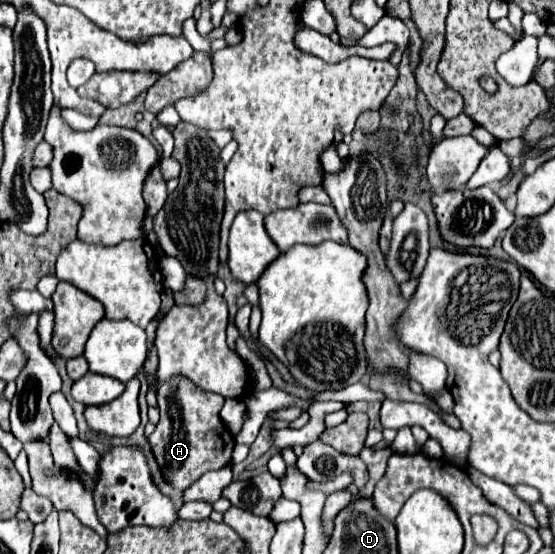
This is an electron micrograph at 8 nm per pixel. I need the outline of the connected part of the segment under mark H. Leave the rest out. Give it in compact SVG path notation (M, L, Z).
M169 379L169 383L159 385L157 401L161 419L149 437L149 445L165 481L173 489L185 489L205 471L217 471L231 461L235 437L229 429L225 429L219 417L225 403L221 395L201 391L195 383L189 383L189 379Z

